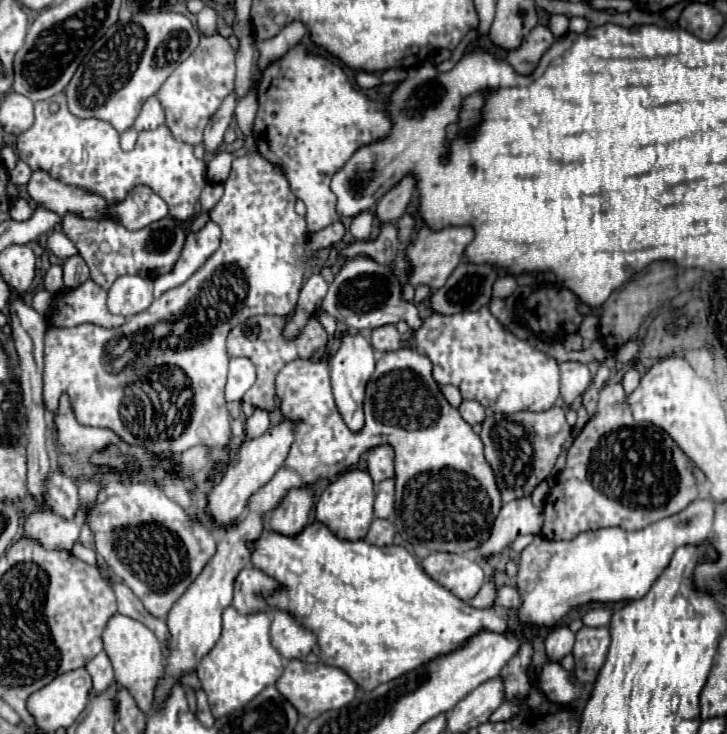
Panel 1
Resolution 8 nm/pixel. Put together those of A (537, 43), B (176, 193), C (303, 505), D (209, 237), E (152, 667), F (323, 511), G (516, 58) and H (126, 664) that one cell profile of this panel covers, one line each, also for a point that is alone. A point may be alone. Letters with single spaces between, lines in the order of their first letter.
A G
B
C
D
E H
F

